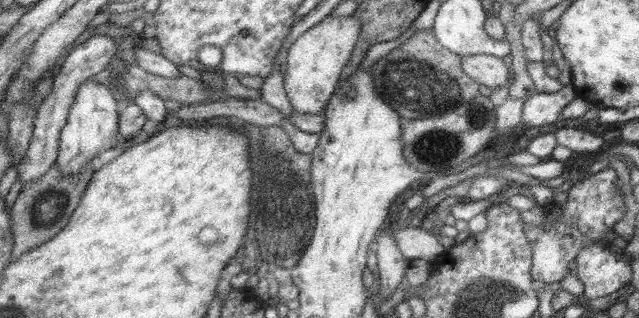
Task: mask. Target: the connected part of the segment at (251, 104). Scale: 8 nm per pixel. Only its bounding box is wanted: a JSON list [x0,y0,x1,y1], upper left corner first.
[165,97,284,126]

